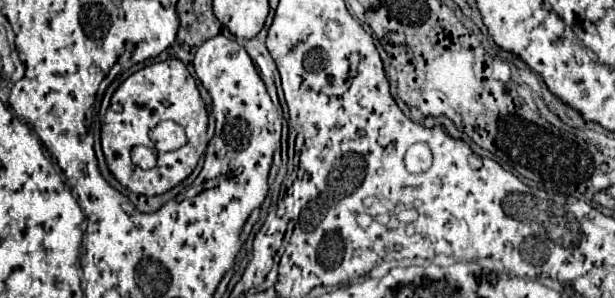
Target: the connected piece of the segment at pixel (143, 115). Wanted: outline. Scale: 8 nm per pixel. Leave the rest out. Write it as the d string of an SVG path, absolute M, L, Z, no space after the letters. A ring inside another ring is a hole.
M168 58L164 62L150 64L138 72L134 72L114 92L112 102L106 110L106 120L102 124L102 150L104 150L110 172L124 188L128 188L136 194L156 196L156 194L168 192L170 188L174 188L176 184L180 184L184 178L188 178L192 174L200 156L206 152L207 126L208 112L206 112L204 100L200 98L194 78L190 76L188 68L180 60ZM162 120L174 120L174 122L182 124L186 128L188 144L176 152L166 152L166 154L156 152L156 156L158 156L156 168L142 170L132 164L130 150L138 144L154 148L148 134Z

